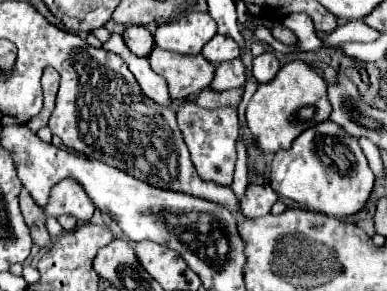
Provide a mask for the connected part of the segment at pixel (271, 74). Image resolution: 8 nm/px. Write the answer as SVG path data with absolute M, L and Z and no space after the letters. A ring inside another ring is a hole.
M266 51L252 61L252 75L258 79L258 83L268 83L270 79L276 77L280 69L280 61L272 51Z

